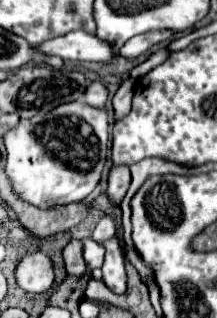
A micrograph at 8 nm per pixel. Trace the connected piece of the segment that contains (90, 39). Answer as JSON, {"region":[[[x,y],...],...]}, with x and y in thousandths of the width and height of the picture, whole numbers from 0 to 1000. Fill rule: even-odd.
{"region":[[[332,97],[313,110],[203,129],[184,160],[221,173],[267,173],[295,192],[516,192],[544,179],[544,160],[498,142],[498,129],[378,97]]]}

